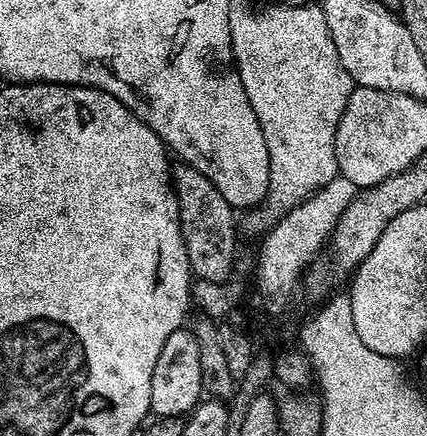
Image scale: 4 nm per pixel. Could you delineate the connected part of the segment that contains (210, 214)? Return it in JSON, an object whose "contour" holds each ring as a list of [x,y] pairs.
{"contour":[[[177,165],[172,168],[173,192],[179,201],[179,221],[183,241],[189,258],[189,270],[198,280],[207,283],[228,284],[233,271],[233,258],[237,255],[237,223],[233,220],[235,209],[199,173],[199,169]]]}

